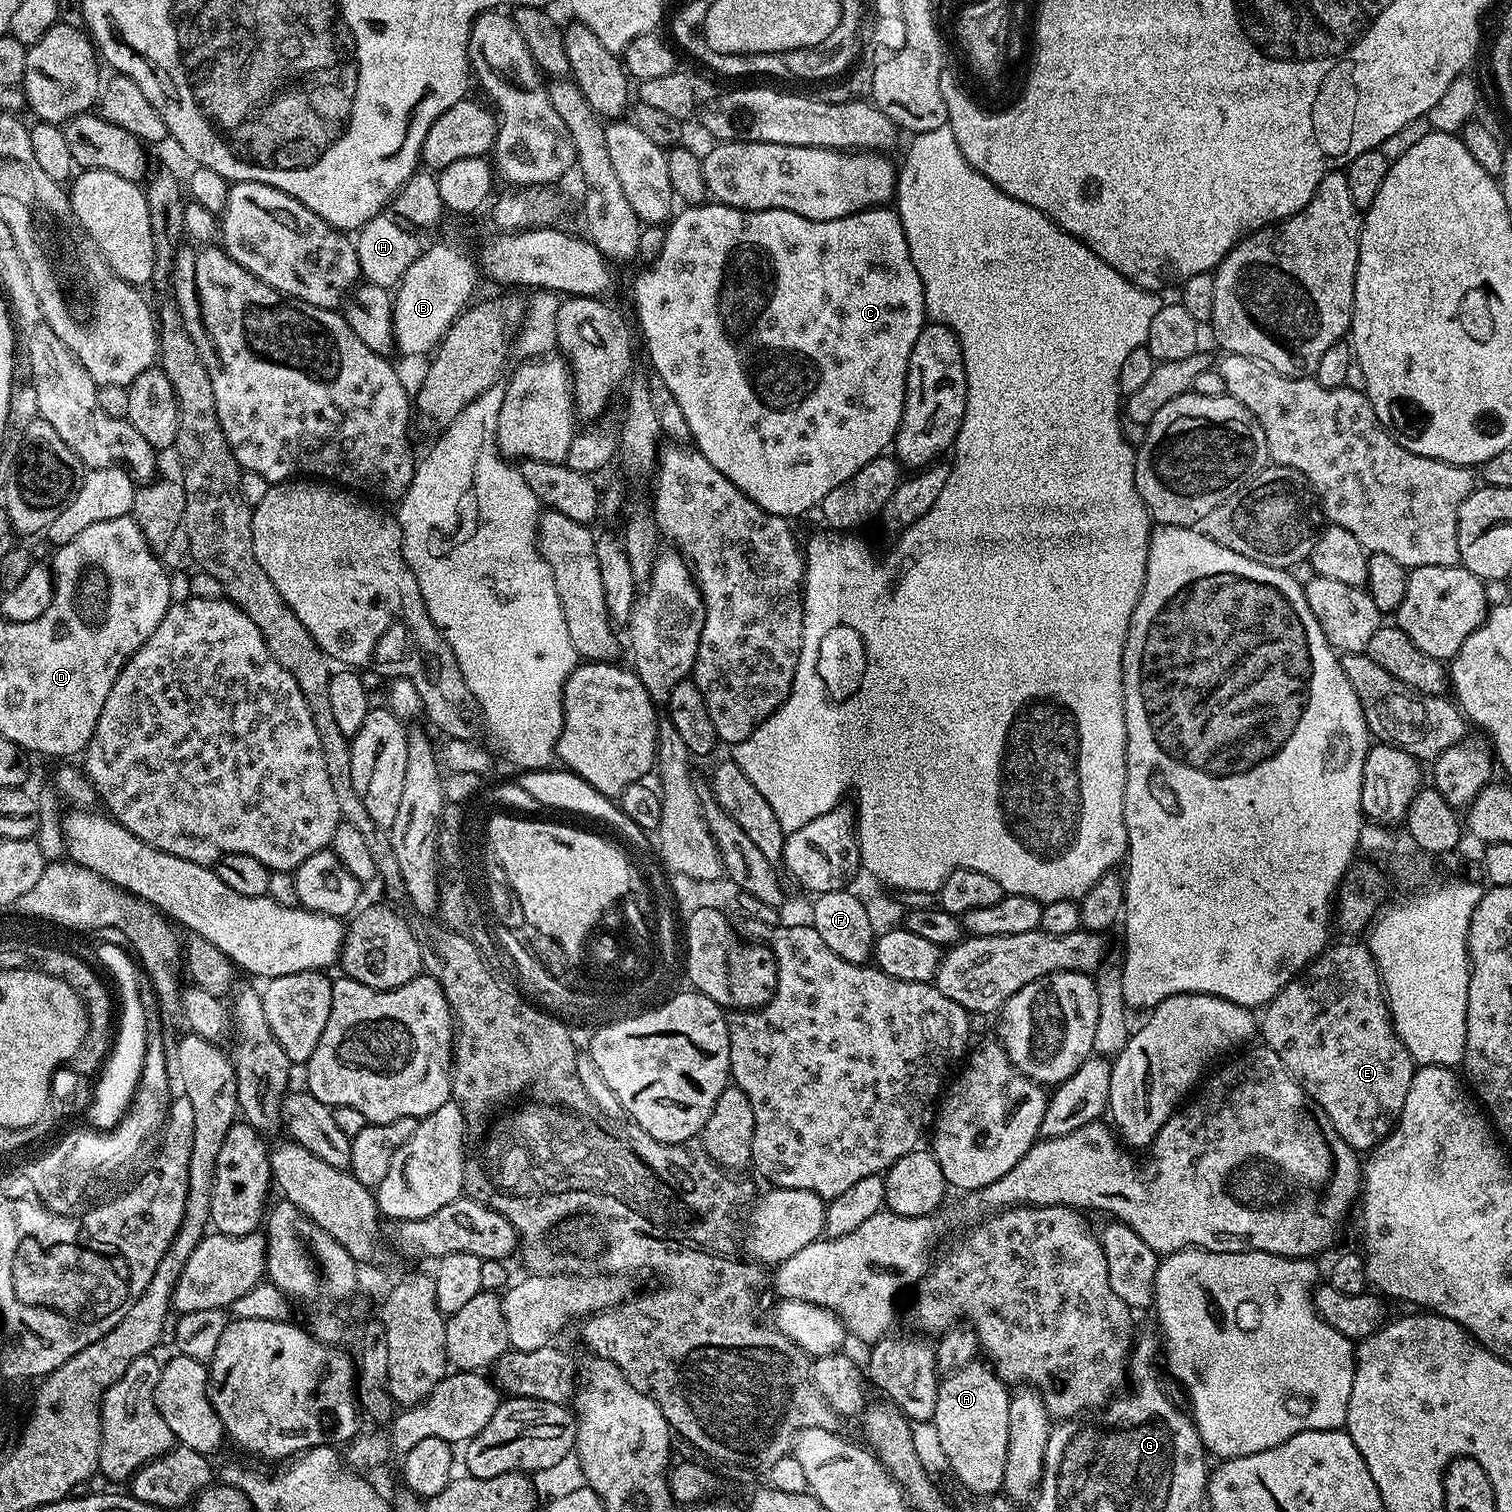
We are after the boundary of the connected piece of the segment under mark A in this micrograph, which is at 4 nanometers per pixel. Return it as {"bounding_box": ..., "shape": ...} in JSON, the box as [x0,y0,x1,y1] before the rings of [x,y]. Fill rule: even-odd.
{"bounding_box":[931,1358,1010,1494],"shape":[[[977,1358],[940,1380],[938,1402],[931,1427],[936,1427],[940,1452],[948,1459],[954,1475],[972,1494],[1001,1491],[1006,1470],[1006,1450],[1010,1438],[1009,1389],[996,1377],[991,1363]]]}

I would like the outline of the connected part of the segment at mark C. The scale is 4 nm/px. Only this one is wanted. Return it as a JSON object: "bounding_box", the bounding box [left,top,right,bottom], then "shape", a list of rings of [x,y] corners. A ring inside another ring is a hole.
{"bounding_box":[632,202,926,518],"shape":[[[719,202],[693,204],[683,210],[685,212],[677,211],[671,217],[664,233],[662,250],[658,253],[656,259],[647,265],[648,269],[645,272],[637,274],[636,281],[632,284],[632,304],[636,307],[636,320],[640,323],[640,332],[644,335],[645,346],[648,347],[648,356],[652,359],[651,371],[660,376],[662,382],[666,382],[666,390],[670,390],[670,394],[674,394],[674,402],[678,402],[678,406],[682,409],[682,414],[686,418],[688,436],[690,440],[693,440],[691,443],[694,445],[695,451],[702,453],[706,462],[710,462],[710,466],[714,466],[714,470],[718,470],[718,474],[726,474],[726,478],[730,478],[730,482],[734,482],[734,486],[738,486],[738,490],[745,492],[759,508],[770,514],[793,518],[792,516],[800,516],[803,512],[810,511],[811,508],[813,511],[822,502],[822,498],[826,498],[826,494],[830,494],[830,490],[834,490],[834,486],[846,482],[846,478],[850,478],[850,474],[858,474],[858,470],[862,470],[862,466],[866,466],[866,462],[885,455],[893,447],[896,431],[902,422],[902,410],[906,402],[906,370],[910,362],[910,350],[914,350],[914,342],[918,342],[918,334],[923,330],[926,323],[926,313],[922,278],[918,278],[918,270],[914,270],[914,262],[910,258],[910,246],[906,242],[900,213],[891,207],[881,206],[879,208],[867,208],[861,212],[833,220],[811,220],[786,210],[771,208],[761,212],[750,212],[743,208],[731,208],[729,204]]]}

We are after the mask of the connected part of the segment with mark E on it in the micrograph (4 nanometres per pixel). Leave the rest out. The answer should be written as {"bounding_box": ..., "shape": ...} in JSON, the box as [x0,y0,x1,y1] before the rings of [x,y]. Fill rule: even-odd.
{"bounding_box":[1258,943,1418,1154],"shape":[[[1363,943],[1340,944],[1337,948],[1335,946],[1325,948],[1300,975],[1294,977],[1266,1005],[1262,1015],[1258,1020],[1258,1032],[1261,1037],[1264,1035],[1263,1043],[1270,1050],[1274,1050],[1274,1054],[1278,1054],[1278,1058],[1282,1058],[1282,1066],[1286,1066],[1286,1070],[1302,1086],[1302,1090],[1308,1095],[1308,1099],[1312,1101],[1313,1105],[1324,1111],[1330,1126],[1334,1126],[1334,1130],[1340,1135],[1342,1142],[1346,1142],[1350,1147],[1356,1149],[1357,1153],[1364,1154],[1375,1148],[1377,1144],[1380,1144],[1392,1133],[1396,1123],[1400,1120],[1402,1106],[1406,1106],[1406,1094],[1410,1094],[1410,1082],[1418,1065],[1413,1060],[1410,1050],[1406,1050],[1406,1046],[1398,1038],[1396,1028],[1392,1024],[1392,1013],[1388,1010],[1388,1001],[1384,995],[1384,985],[1380,982],[1380,971],[1376,969],[1376,962],[1372,958],[1372,953]]]}

